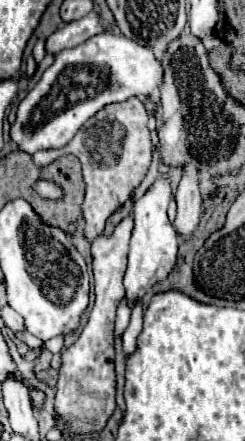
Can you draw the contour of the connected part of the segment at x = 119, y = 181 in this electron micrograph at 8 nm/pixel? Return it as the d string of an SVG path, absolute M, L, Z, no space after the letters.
M138 99L106 105L86 125L80 127L80 131L74 135L74 139L68 145L64 145L64 149L46 149L32 155L38 167L52 163L56 157L64 153L78 155L86 181L82 217L86 221L86 237L90 241L102 235L106 219L124 205L124 201L132 195L132 189L140 185L140 181L144 179L150 167L152 143L146 125L148 125L148 113Z

